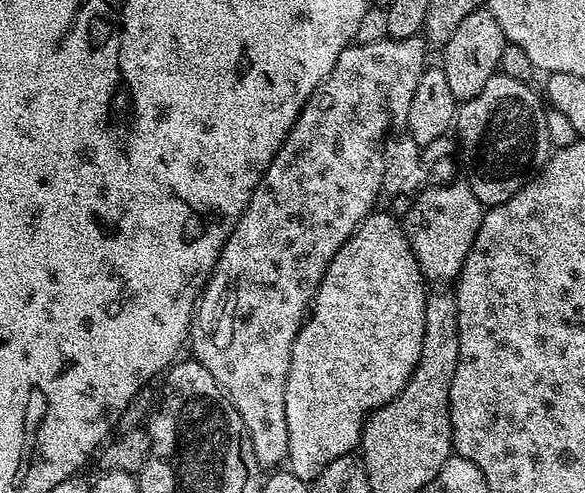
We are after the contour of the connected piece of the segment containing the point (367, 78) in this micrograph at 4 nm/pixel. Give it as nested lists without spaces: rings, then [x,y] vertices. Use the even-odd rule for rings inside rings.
[[[412,36],[406,40],[386,38],[370,44],[352,43],[344,48],[327,78],[311,94],[311,98],[303,106],[295,126],[287,134],[283,146],[275,154],[271,166],[263,174],[259,186],[251,194],[251,202],[247,202],[247,210],[239,218],[239,222],[233,228],[233,233],[227,238],[223,250],[219,254],[217,264],[213,267],[213,273],[209,276],[209,283],[205,285],[199,303],[195,309],[193,323],[191,325],[191,344],[193,340],[192,355],[215,378],[217,385],[225,392],[226,398],[235,406],[239,418],[243,418],[243,426],[251,438],[251,450],[255,450],[255,458],[263,470],[277,470],[288,461],[287,454],[287,402],[285,391],[287,390],[287,374],[291,366],[291,350],[295,338],[299,334],[305,317],[309,315],[309,309],[313,306],[313,299],[317,296],[319,286],[323,282],[323,274],[327,266],[331,266],[331,258],[339,254],[343,242],[351,238],[357,232],[358,226],[367,219],[369,213],[374,211],[377,196],[382,195],[381,183],[383,182],[383,154],[381,149],[390,135],[393,123],[404,122],[411,110],[411,98],[415,98],[415,86],[419,86],[419,78],[425,73],[427,61],[425,61],[425,48],[427,44],[421,36]]]

